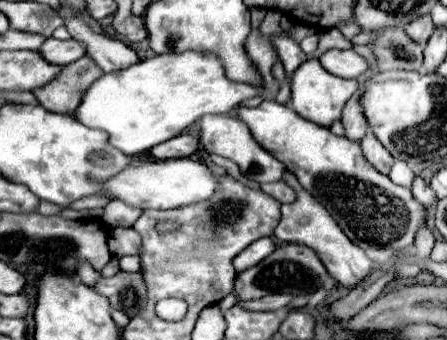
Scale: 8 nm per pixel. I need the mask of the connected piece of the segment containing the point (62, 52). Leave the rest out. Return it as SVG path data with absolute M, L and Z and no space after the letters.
M47 38L37 52L39 52L49 64L57 64L57 66L69 64L69 62L79 60L79 58L85 56L83 46L81 46L79 42L75 42L75 40L61 42L61 40L55 40L55 38Z

